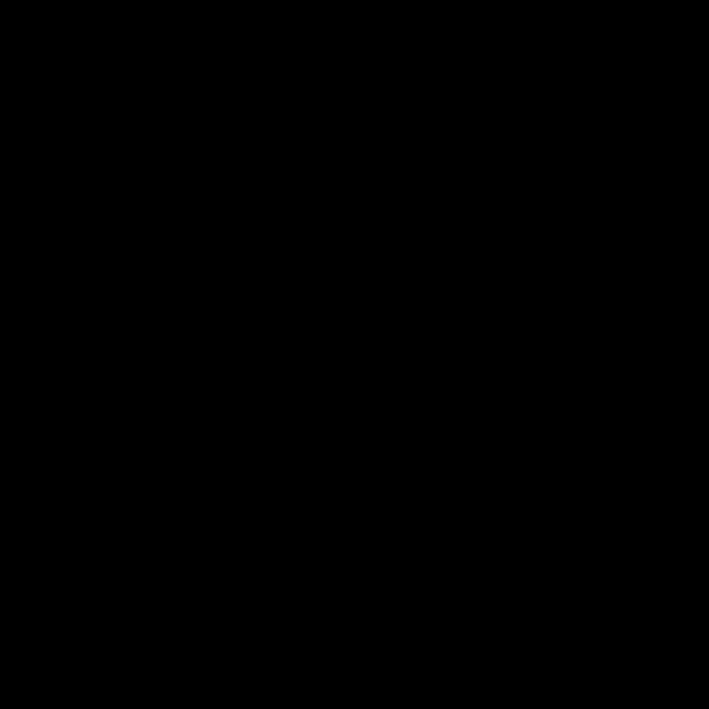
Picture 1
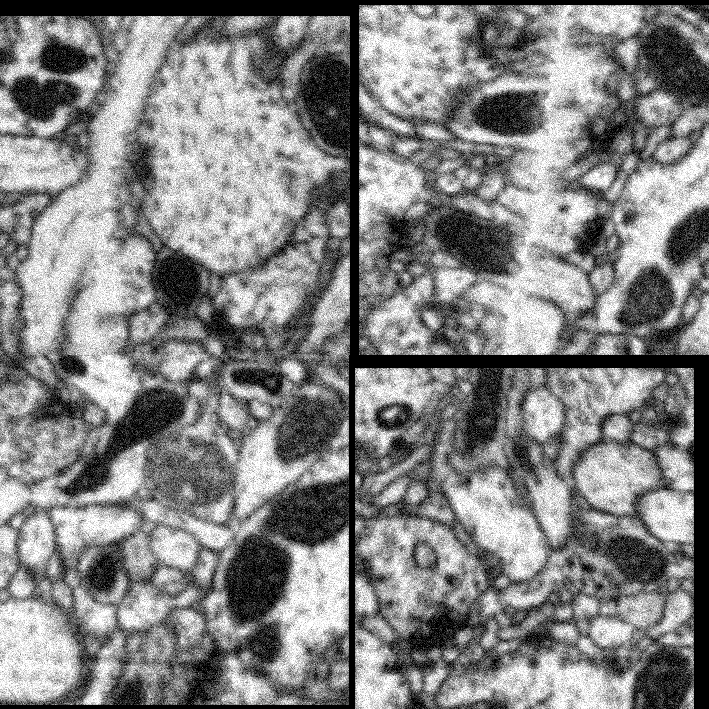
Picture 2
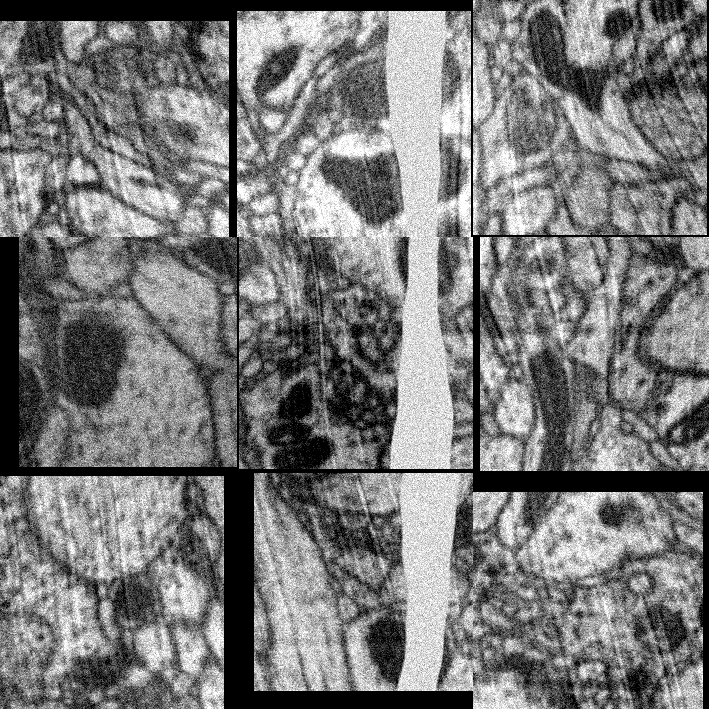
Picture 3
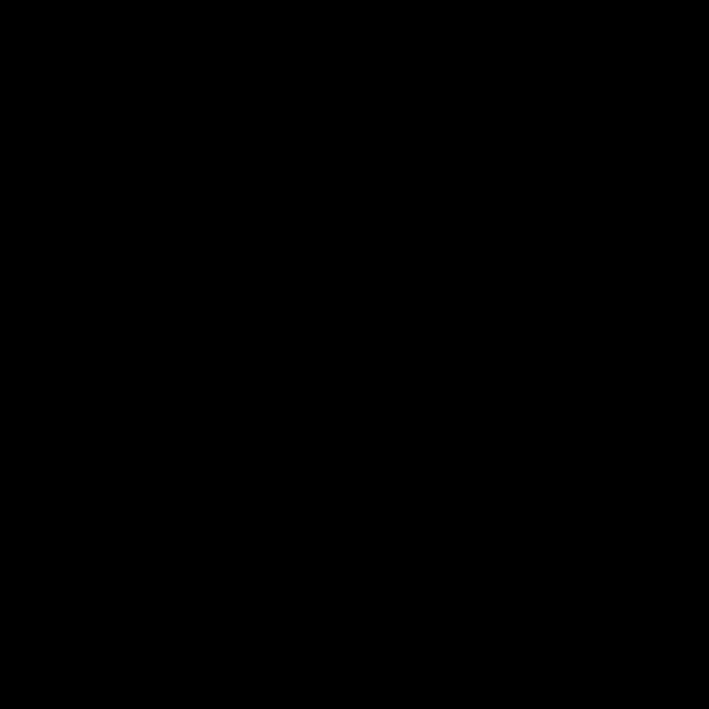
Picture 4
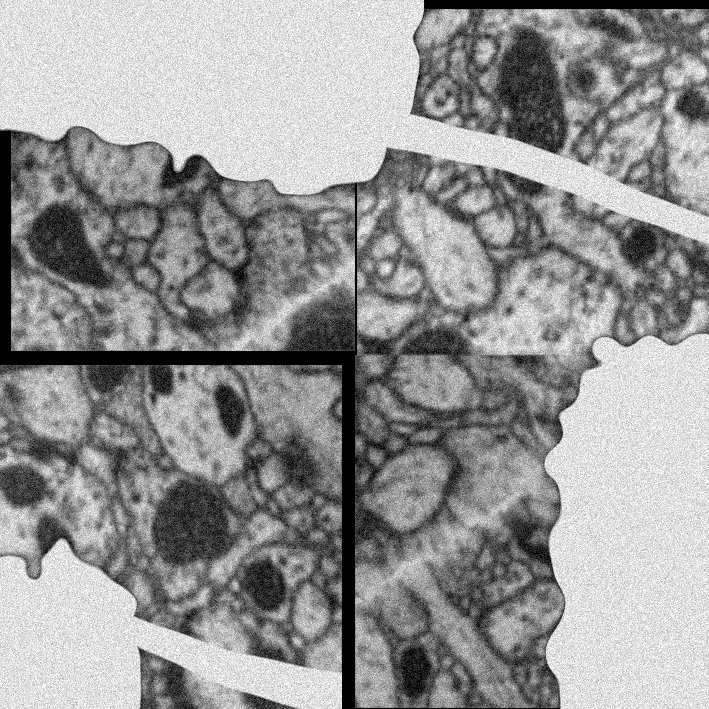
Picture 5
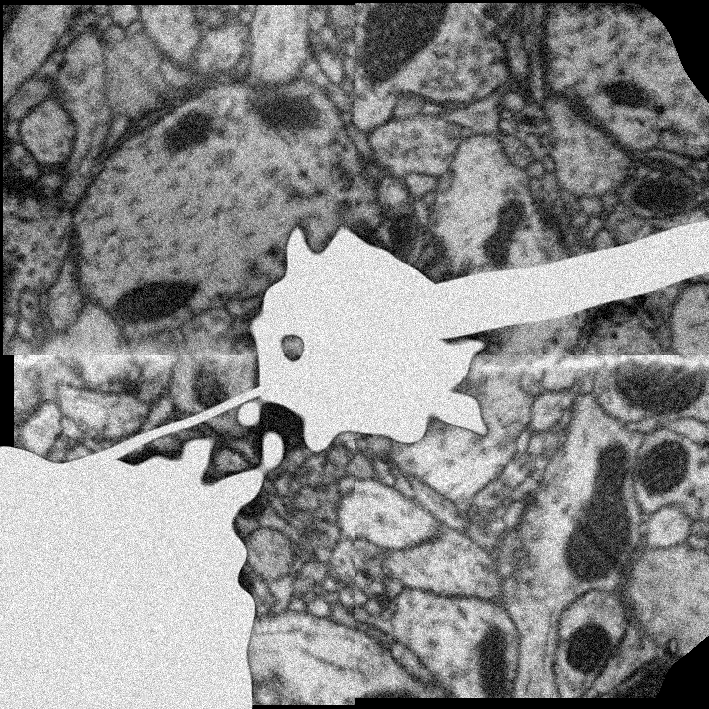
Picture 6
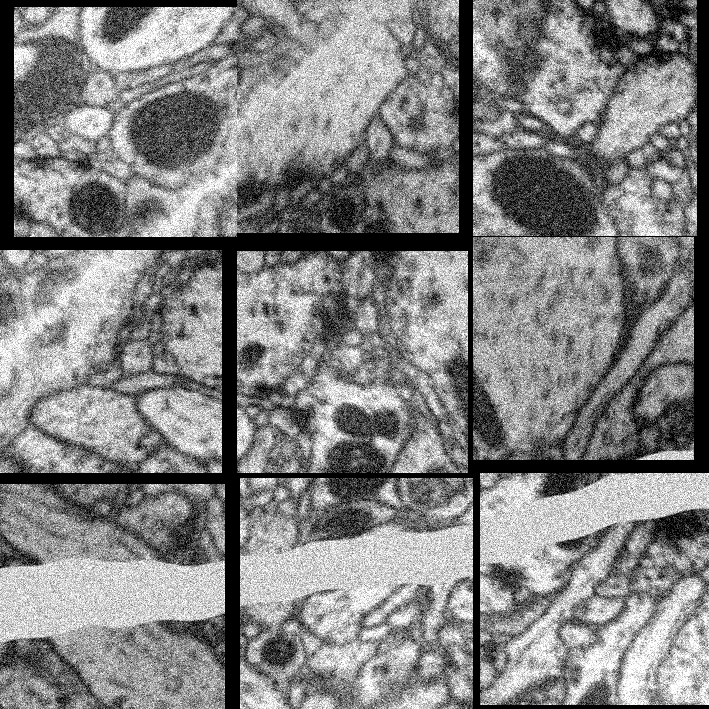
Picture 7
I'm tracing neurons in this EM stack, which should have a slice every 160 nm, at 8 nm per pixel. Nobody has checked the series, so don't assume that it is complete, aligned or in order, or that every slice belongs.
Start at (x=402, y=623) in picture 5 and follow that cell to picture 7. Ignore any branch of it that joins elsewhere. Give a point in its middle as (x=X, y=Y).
(x=270, y=544)

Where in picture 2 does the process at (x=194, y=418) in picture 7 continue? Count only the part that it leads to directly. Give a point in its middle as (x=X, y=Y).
(x=678, y=517)

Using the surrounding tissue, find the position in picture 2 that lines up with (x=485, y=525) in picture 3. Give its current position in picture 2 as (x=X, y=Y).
(x=580, y=496)

